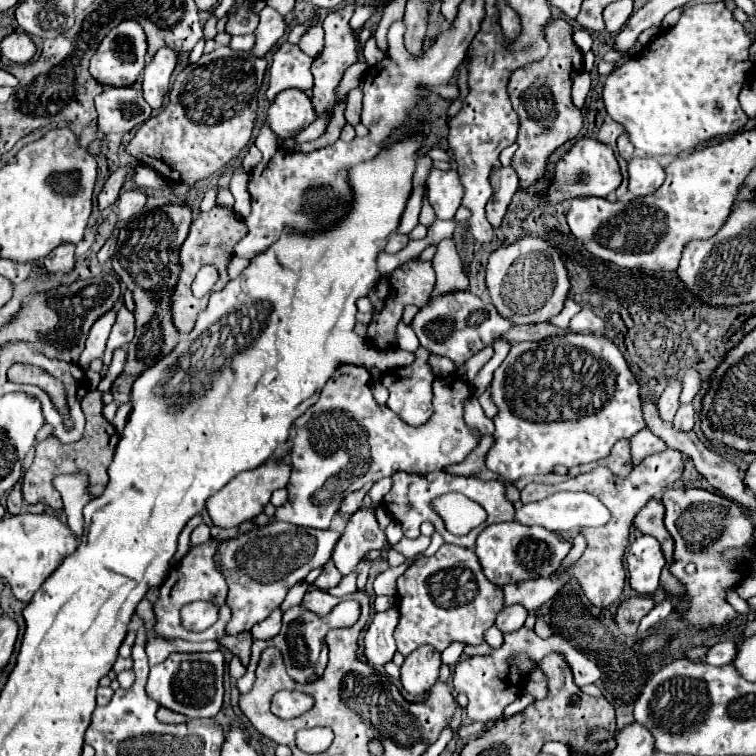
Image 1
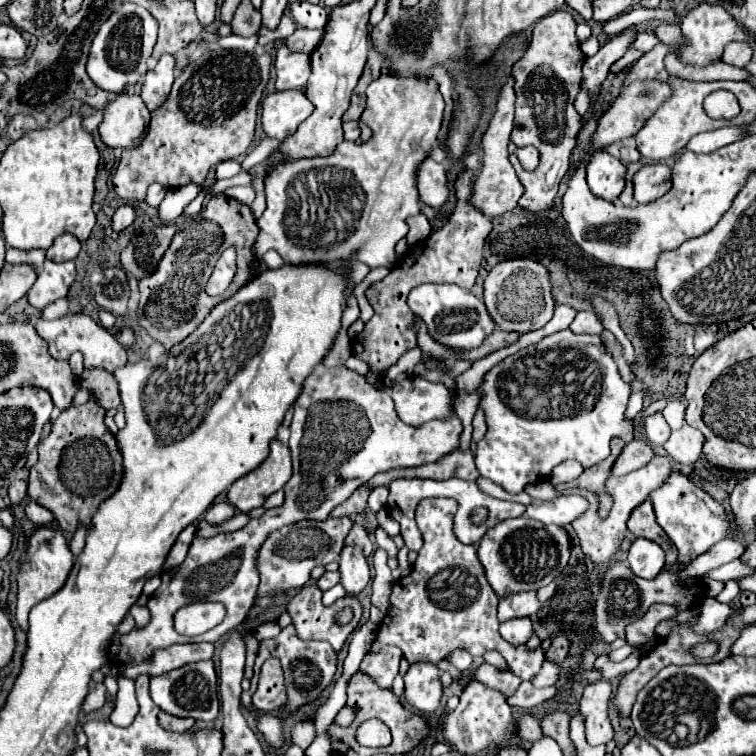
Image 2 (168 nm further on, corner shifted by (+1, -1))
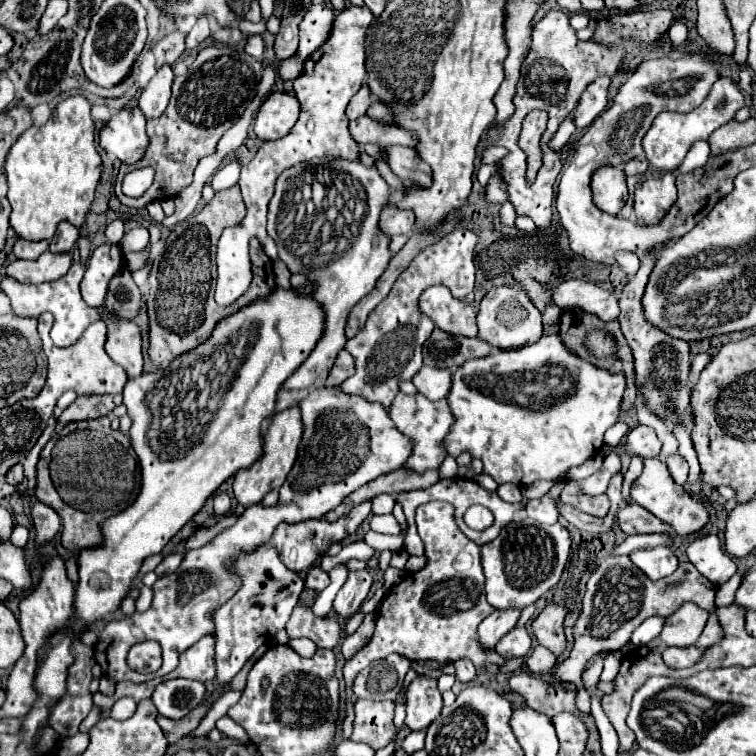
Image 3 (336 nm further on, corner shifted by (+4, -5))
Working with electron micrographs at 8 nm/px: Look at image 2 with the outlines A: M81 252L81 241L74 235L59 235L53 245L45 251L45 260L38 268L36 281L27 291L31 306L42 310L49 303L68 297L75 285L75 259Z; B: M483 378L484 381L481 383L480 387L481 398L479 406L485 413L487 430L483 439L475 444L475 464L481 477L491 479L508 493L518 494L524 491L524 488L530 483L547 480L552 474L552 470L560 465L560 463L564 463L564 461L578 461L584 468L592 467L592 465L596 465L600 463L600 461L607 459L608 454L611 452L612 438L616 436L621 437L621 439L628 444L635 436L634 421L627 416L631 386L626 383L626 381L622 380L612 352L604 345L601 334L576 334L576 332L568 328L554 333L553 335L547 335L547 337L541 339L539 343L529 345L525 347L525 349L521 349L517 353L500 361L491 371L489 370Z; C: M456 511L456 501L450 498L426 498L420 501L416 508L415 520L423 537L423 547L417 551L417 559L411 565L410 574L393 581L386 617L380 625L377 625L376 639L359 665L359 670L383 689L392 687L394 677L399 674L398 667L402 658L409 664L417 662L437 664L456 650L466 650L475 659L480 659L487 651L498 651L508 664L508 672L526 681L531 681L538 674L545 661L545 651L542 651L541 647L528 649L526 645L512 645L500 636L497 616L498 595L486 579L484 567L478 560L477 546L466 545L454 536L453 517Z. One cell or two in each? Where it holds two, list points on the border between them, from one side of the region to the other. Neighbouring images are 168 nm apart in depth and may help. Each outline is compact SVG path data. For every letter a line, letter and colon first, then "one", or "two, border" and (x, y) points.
A: two, border (45, 259), (48, 258), (55, 262), (73, 261)
B: one
C: two, border (371, 649), (384, 645), (393, 645), (401, 650), (403, 657)

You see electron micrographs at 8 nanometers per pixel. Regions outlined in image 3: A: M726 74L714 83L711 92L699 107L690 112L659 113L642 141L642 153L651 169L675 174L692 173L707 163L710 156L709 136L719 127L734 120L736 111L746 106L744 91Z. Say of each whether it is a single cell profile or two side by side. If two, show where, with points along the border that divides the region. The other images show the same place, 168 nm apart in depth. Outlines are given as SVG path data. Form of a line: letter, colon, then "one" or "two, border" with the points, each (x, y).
A: two, border (707, 141), (697, 140), (688, 149), (675, 171)

